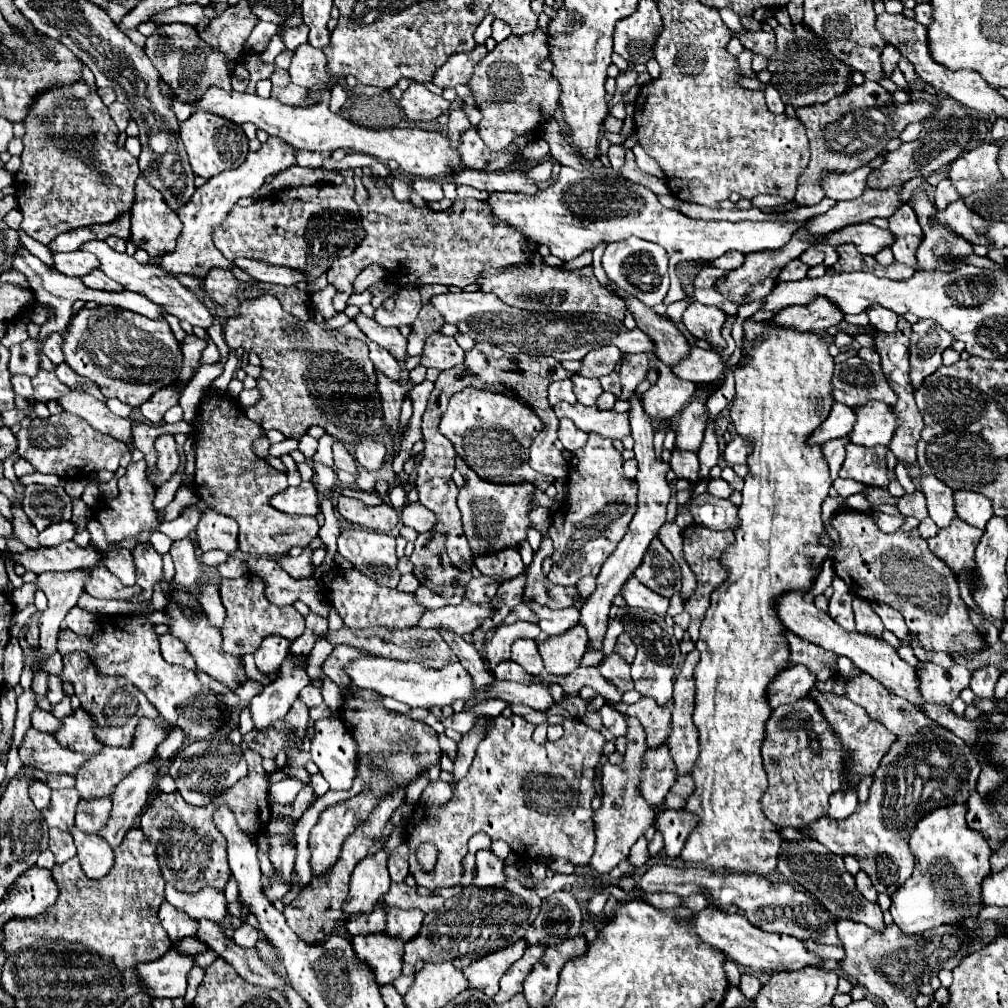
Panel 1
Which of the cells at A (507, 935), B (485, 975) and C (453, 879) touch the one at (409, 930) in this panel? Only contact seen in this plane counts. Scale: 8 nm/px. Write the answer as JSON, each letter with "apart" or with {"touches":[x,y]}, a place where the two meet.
{"A":{"touches":[418,929]},"B":"apart","C":"apart"}

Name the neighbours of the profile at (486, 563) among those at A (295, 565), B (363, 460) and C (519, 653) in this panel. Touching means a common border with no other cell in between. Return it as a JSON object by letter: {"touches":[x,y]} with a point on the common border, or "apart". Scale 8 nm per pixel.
{"A":"apart","B":"apart","C":"apart"}

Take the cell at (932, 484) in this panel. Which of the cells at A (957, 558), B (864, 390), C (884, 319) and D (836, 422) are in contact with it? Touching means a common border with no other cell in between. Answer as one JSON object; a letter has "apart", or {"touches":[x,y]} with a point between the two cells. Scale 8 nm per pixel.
{"A":{"touches":[948,524]},"B":"apart","C":"apart","D":"apart"}

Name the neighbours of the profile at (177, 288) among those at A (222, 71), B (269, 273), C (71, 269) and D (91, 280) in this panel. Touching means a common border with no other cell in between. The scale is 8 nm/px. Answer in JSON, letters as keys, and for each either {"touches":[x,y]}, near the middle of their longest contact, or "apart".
{"A":"apart","B":"apart","C":{"touches":[91,254]},"D":{"touches":[111,278]}}

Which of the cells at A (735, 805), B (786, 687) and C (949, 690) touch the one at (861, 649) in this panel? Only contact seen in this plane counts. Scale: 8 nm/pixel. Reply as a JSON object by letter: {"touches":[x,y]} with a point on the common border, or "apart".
{"A":{"touches":[779,604]},"B":"apart","C":{"touches":[917,686]}}

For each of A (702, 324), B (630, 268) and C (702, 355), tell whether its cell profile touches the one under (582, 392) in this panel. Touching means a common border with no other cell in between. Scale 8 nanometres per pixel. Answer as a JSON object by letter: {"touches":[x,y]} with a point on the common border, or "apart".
{"A":"apart","B":"apart","C":"apart"}

